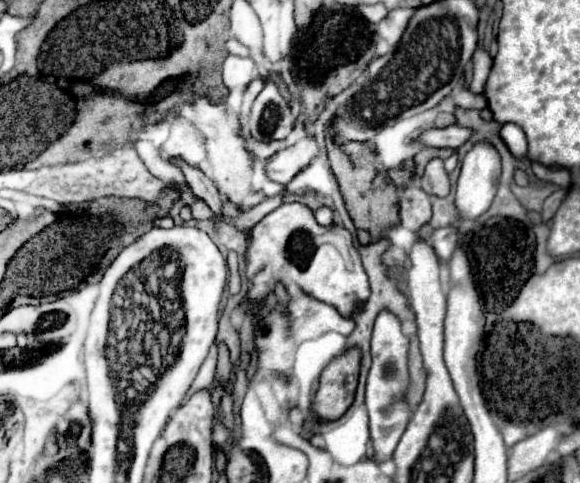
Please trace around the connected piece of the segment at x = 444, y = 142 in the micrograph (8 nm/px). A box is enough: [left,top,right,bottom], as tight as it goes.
[420,126,472,148]

